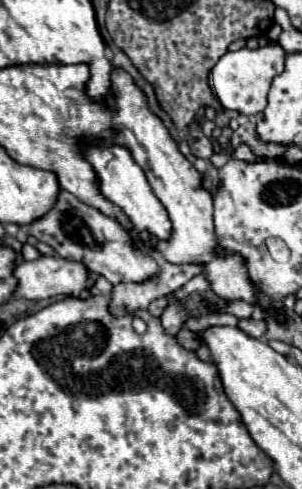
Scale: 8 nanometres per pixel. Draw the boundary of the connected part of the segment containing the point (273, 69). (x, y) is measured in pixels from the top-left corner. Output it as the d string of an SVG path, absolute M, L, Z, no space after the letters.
M277 44L257 50L241 48L237 52L227 52L225 56L219 58L219 62L213 66L209 74L211 92L227 110L235 110L245 116L259 114L267 106L267 92L271 80L275 78L275 74L283 70L283 62L285 62L285 52Z

